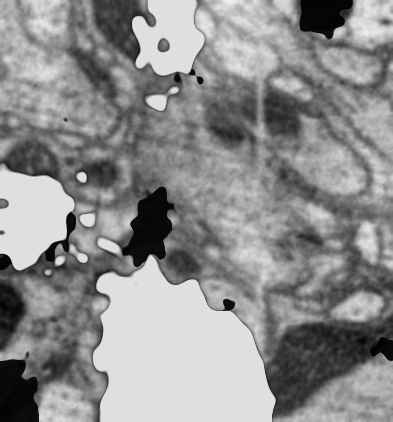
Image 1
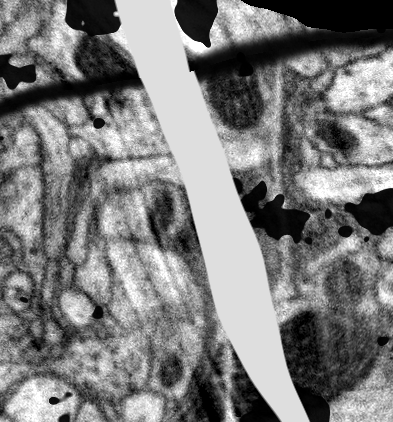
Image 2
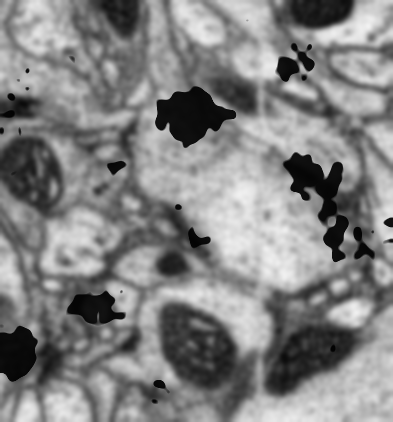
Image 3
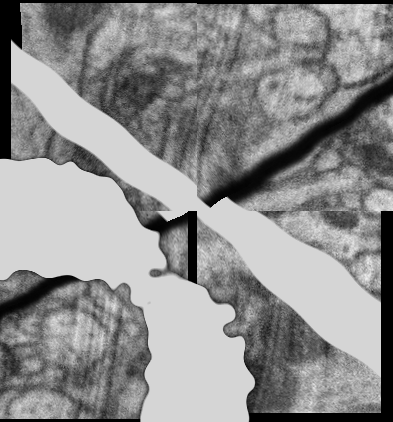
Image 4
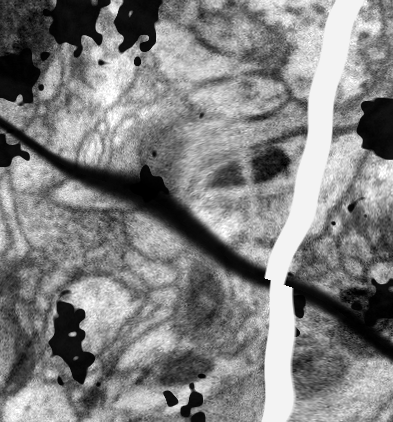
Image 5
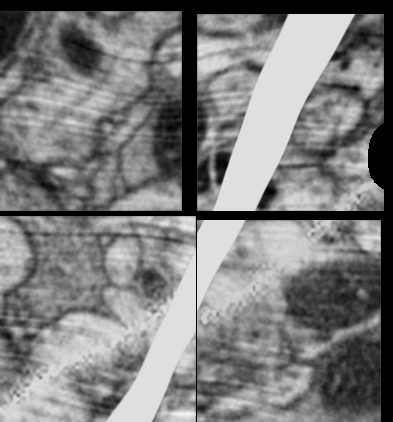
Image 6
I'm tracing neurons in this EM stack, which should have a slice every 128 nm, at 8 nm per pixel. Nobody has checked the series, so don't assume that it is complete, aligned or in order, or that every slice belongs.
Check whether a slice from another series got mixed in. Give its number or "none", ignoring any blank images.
none

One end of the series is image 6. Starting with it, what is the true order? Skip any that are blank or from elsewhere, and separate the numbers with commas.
6, 5, 4, 2, 1, 3

